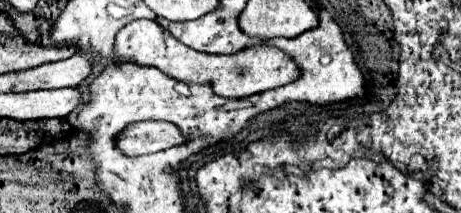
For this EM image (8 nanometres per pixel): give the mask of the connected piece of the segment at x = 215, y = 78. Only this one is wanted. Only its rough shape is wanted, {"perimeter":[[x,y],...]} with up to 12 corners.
{"perimeter":[[152,20],[116,36],[120,60],[210,84],[236,100],[286,86],[300,66],[274,46],[204,54]]}

